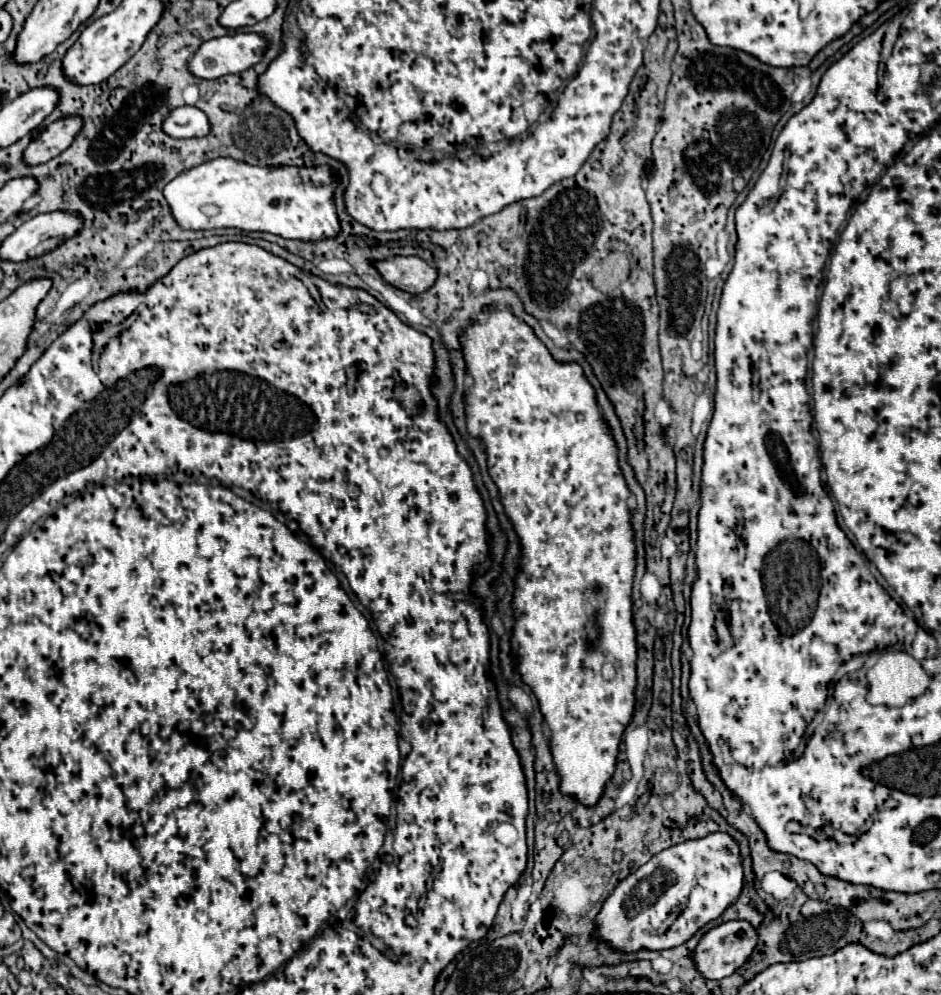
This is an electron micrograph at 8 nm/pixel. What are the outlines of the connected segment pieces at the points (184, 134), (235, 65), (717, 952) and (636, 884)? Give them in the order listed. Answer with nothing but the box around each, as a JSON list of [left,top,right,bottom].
[[162,106,210,138],[190,34,266,80],[692,920,758,978],[594,832,742,952]]

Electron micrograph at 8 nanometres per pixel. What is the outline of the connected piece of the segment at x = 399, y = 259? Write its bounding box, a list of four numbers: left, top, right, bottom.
[372,256,436,294]

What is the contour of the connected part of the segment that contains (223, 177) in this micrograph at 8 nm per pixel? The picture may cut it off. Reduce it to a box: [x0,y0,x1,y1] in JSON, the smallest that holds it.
[164,158,338,240]

